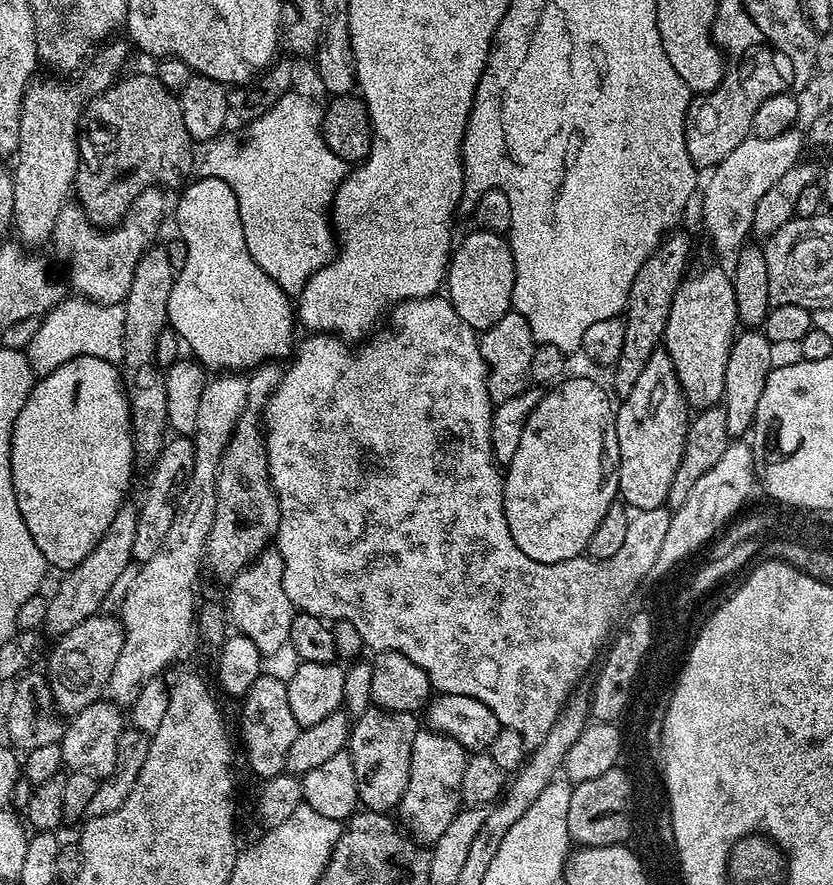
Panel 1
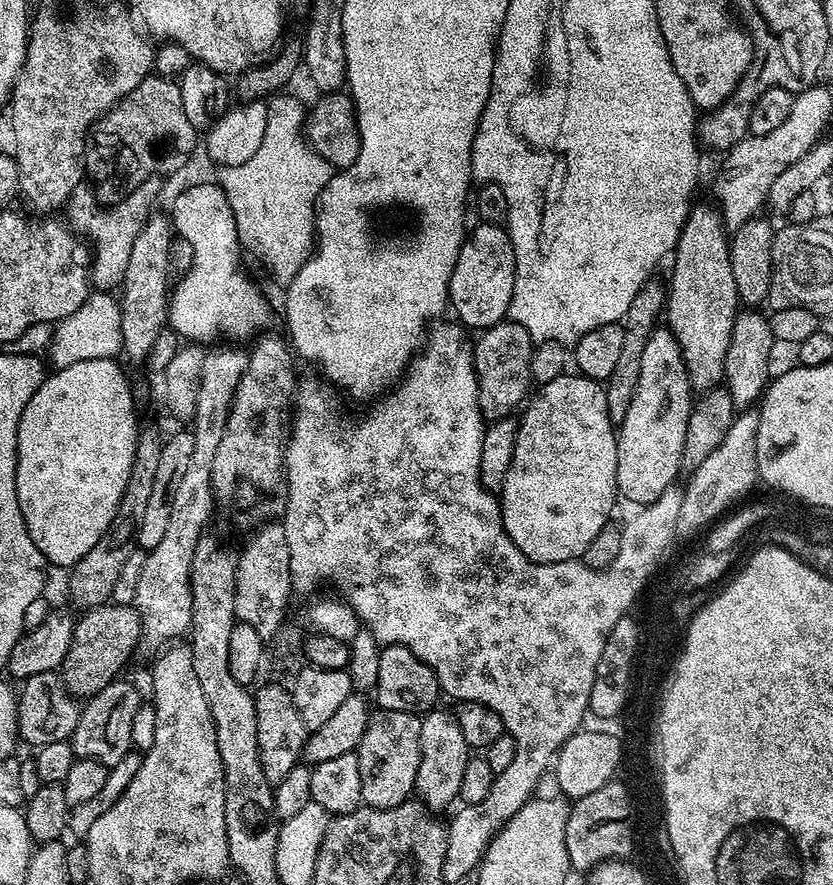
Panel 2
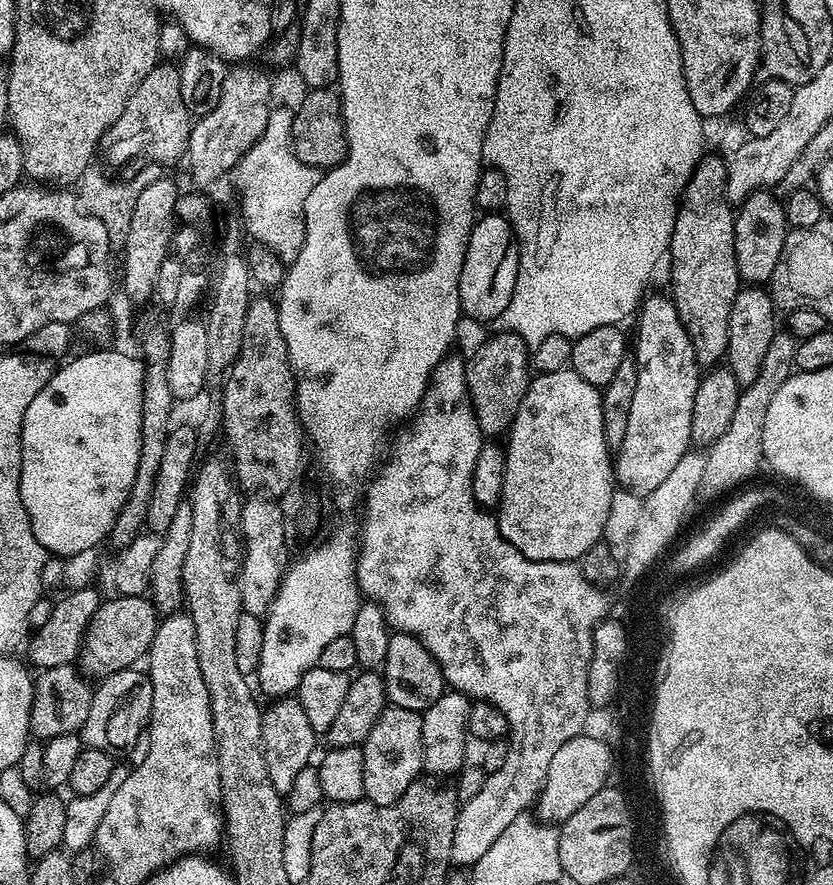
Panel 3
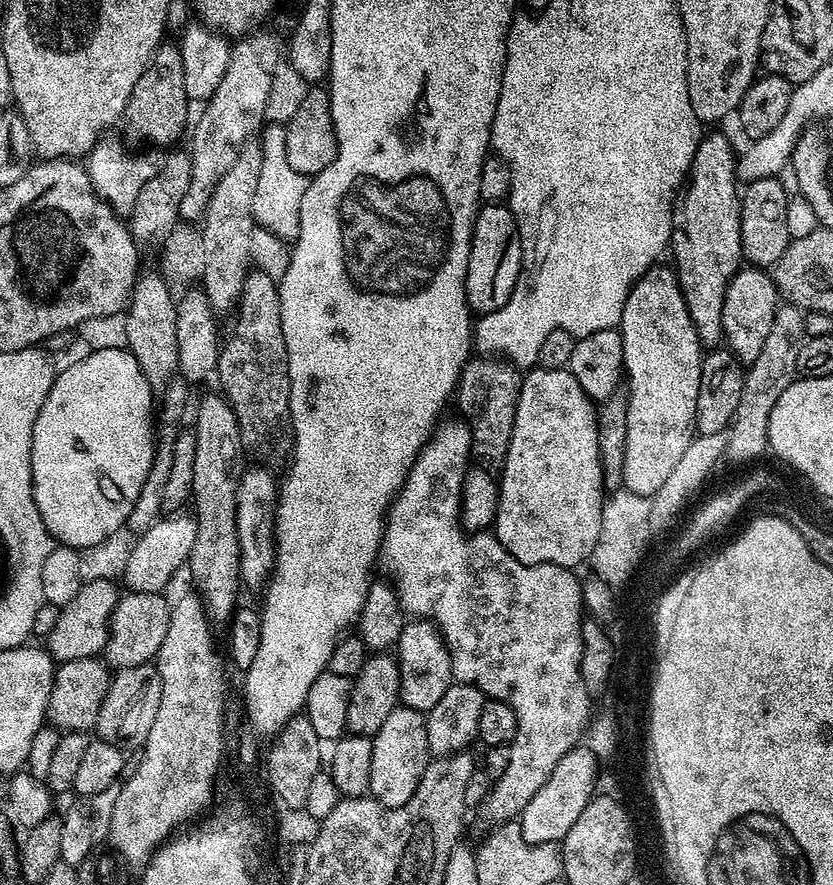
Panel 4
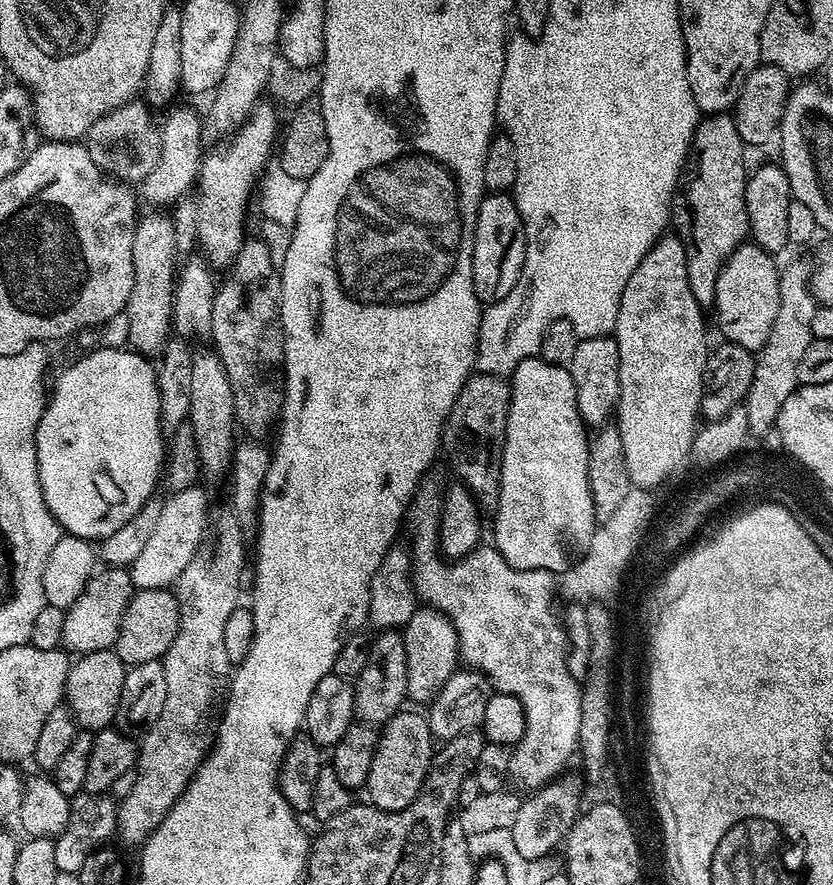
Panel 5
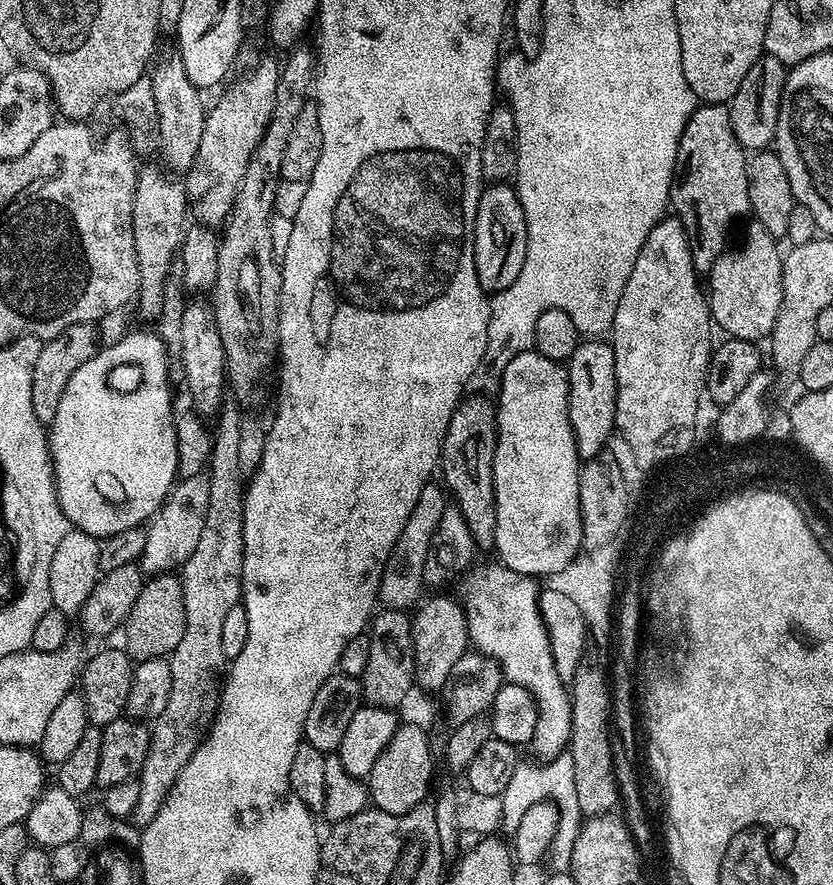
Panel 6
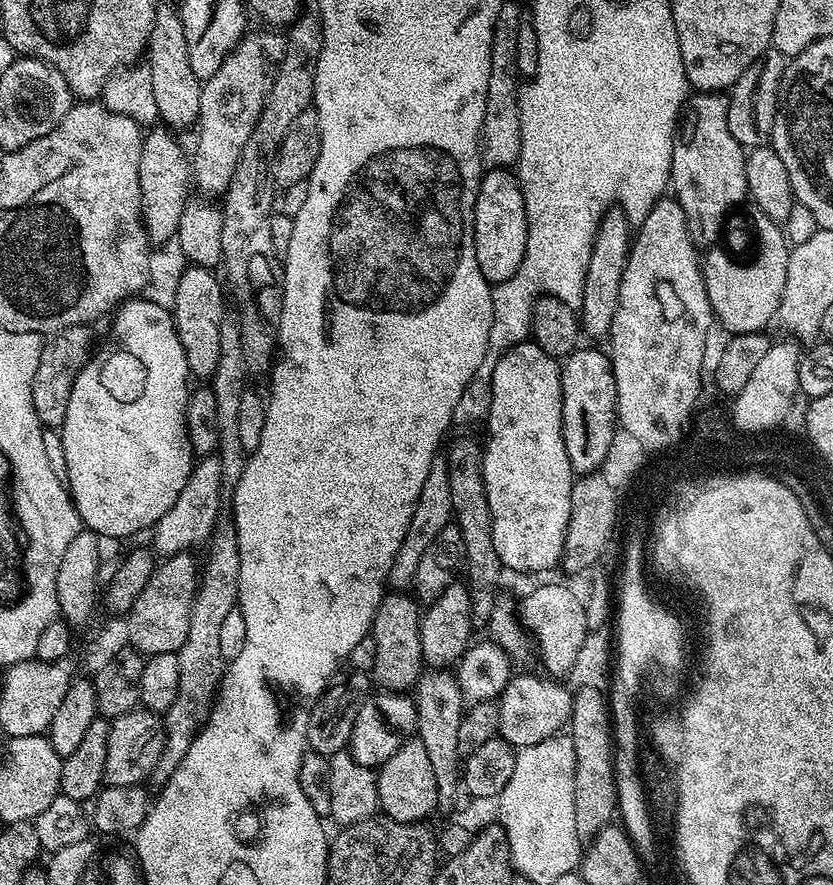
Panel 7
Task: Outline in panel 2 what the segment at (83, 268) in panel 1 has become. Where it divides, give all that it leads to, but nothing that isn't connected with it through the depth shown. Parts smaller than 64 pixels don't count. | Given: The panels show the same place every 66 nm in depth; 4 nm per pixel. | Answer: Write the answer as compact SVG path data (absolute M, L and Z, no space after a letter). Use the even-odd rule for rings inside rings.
M155 179L142 182L123 200L110 205L100 202L91 183L85 182L74 186L62 212L72 231L83 234L90 241L92 255L90 276L97 289L116 290L123 285L126 266L130 262L130 249L134 247L134 238L138 238L138 230L142 230L142 226L148 221L153 211L152 203L155 202L156 195L160 192L156 184L159 183Z

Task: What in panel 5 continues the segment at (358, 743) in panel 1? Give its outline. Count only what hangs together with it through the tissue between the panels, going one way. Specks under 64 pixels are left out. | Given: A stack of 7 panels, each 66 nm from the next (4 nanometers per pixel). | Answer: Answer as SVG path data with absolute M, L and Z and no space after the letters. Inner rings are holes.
M408 711L396 712L394 718L387 720L379 729L374 762L370 762L370 774L366 785L367 799L374 807L387 812L397 812L410 806L410 802L418 798L424 780L432 769L434 737L428 725L428 717L423 711Z

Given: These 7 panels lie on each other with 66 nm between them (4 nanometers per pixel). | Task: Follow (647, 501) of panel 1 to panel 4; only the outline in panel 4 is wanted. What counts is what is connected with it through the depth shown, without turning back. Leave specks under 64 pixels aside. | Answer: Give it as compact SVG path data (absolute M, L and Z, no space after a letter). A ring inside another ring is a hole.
M660 267L649 268L630 290L618 325L622 334L628 394L623 487L643 498L656 495L659 488L666 483L666 477L674 470L674 465L682 459L686 446L690 446L696 432L698 386L702 378L702 364L705 357L698 338L698 330L694 330L694 322L690 318L690 310L686 310L686 298L682 298L676 273L671 267Z

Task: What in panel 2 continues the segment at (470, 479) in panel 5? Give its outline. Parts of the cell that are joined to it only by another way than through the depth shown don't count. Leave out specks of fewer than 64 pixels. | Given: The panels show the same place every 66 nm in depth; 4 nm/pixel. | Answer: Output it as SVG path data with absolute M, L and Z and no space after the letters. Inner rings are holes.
M507 318L483 329L477 336L480 337L475 337L472 357L478 378L480 413L485 421L501 420L504 416L512 416L512 408L519 409L529 399L534 384L530 374L530 354L534 341L522 326L518 326L518 322Z

